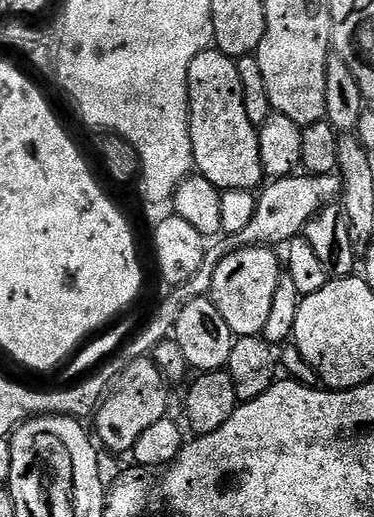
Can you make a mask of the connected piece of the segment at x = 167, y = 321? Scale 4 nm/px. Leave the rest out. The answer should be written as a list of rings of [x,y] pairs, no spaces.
[[[294,173],[290,177],[281,177],[268,182],[264,189],[258,194],[256,201],[258,203],[257,211],[254,212],[253,220],[244,230],[239,231],[237,235],[222,236],[214,243],[207,245],[205,255],[201,259],[201,267],[193,279],[185,279],[185,283],[174,286],[170,290],[171,294],[159,305],[159,310],[151,317],[151,322],[130,338],[126,348],[126,361],[136,361],[138,357],[146,357],[150,354],[157,343],[161,343],[166,337],[172,336],[177,323],[177,315],[189,303],[198,297],[205,297],[210,294],[213,287],[213,275],[229,253],[233,251],[247,249],[249,246],[261,245],[264,247],[279,247],[293,237],[300,236],[305,230],[306,225],[313,217],[325,206],[334,204],[342,194],[342,178],[335,173],[326,173],[325,175],[315,175],[308,173]]]

